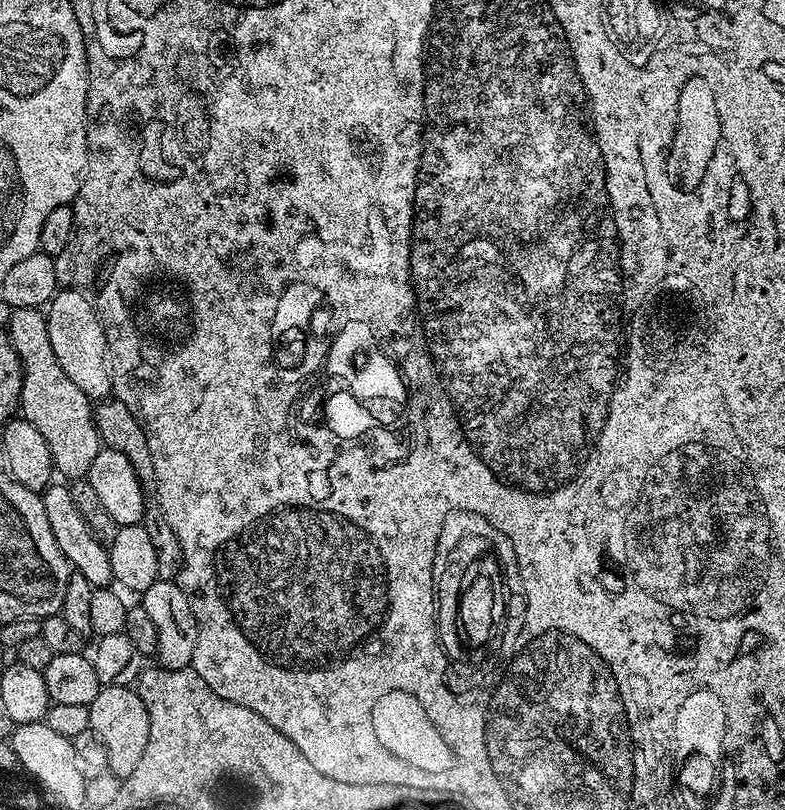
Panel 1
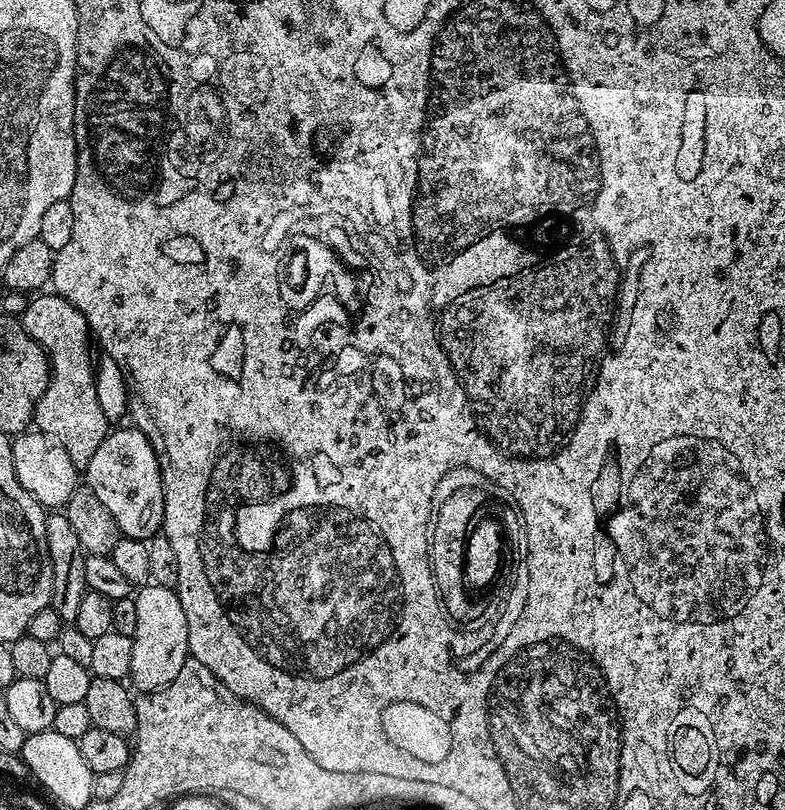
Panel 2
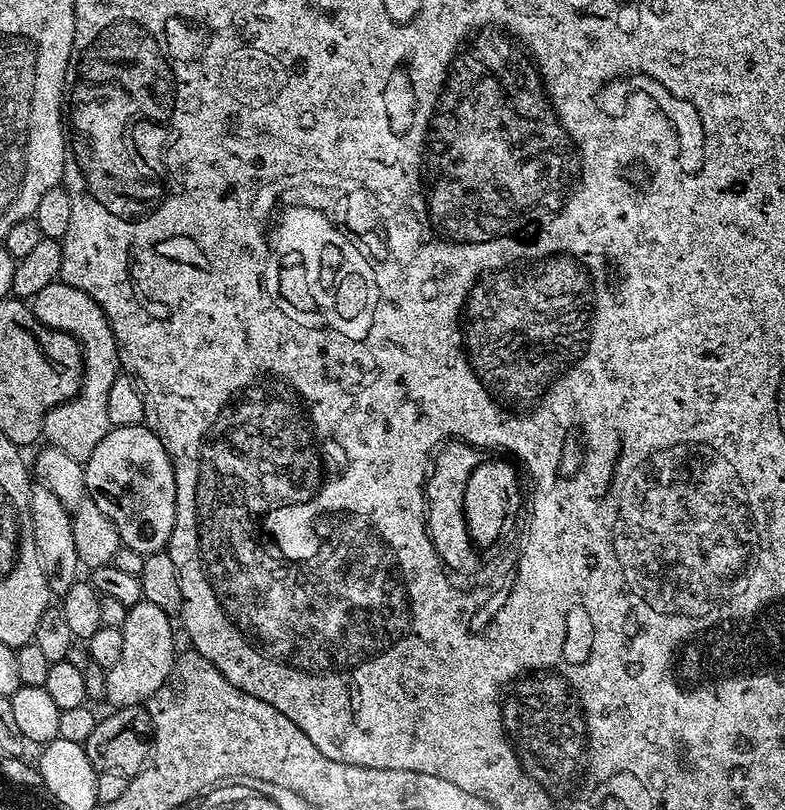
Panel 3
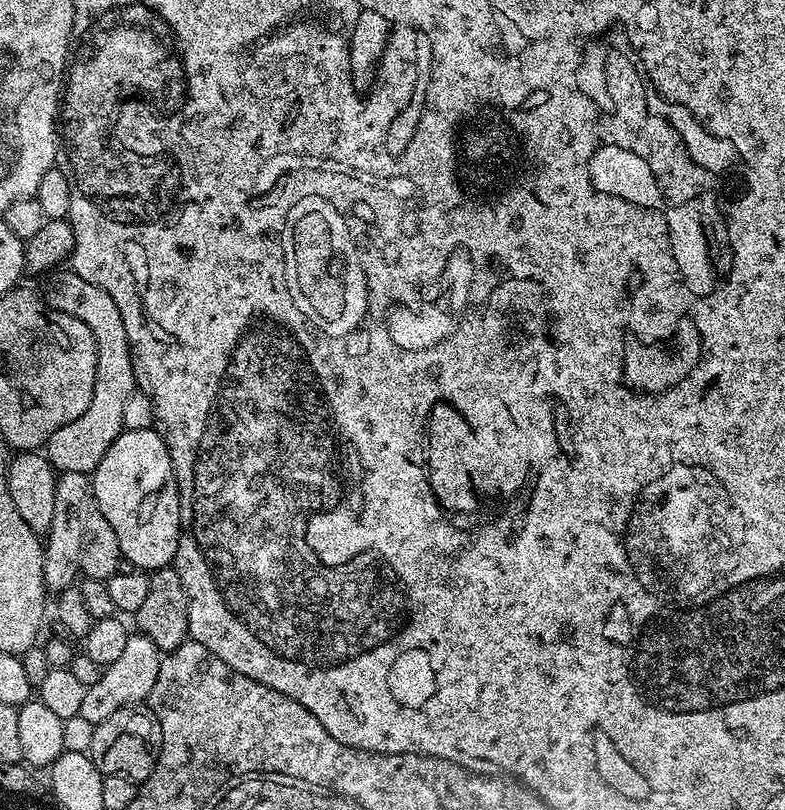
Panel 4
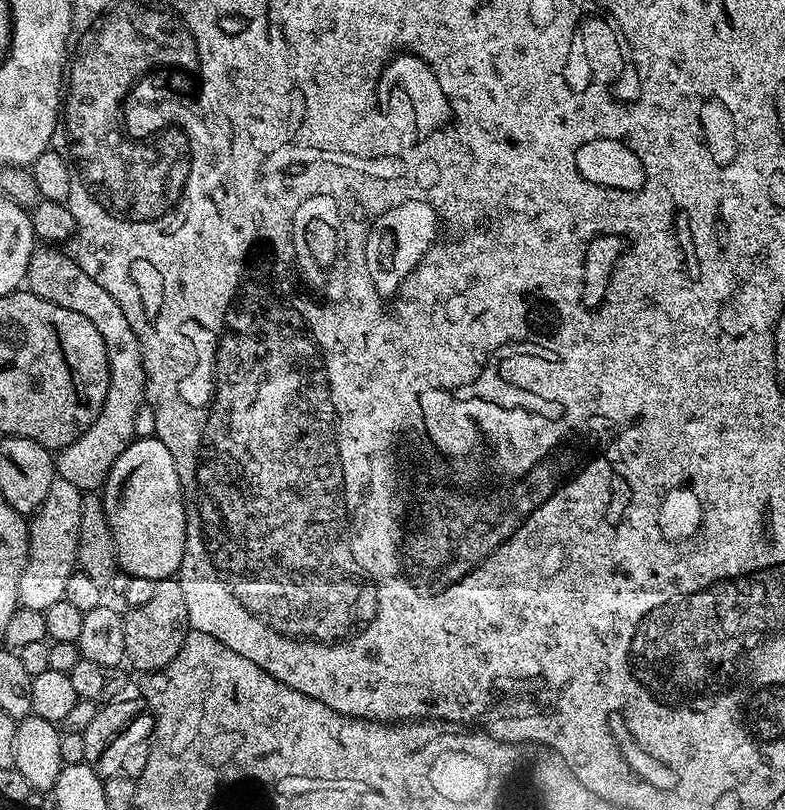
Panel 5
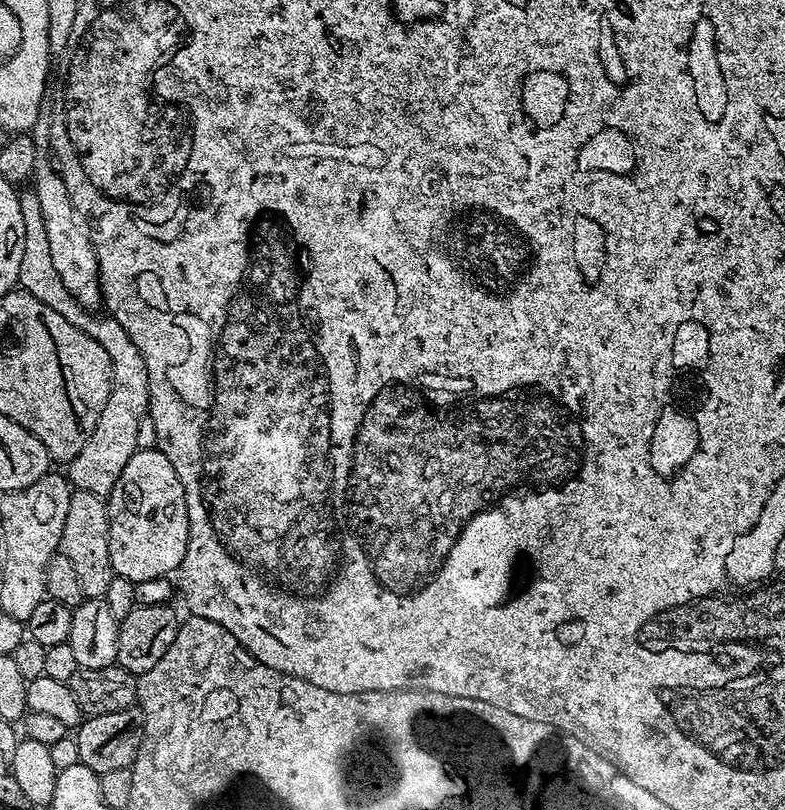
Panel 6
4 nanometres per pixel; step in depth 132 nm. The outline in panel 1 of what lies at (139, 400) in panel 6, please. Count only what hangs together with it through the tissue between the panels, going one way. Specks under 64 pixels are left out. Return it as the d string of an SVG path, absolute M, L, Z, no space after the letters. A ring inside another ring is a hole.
M14 308L6 331L8 341L12 343L14 350L20 355L20 364L24 368L19 415L26 422L30 422L30 426L34 426L34 430L38 430L38 434L42 434L42 438L46 438L46 446L50 446L53 469L59 475L61 472L65 476L61 476L65 481L85 479L90 465L93 464L94 458L98 458L102 447L102 441L96 429L93 401L89 400L86 394L82 394L82 390L78 390L78 386L74 386L74 382L70 382L70 378L66 378L66 370L62 370L62 366L58 366L58 358L54 358L52 339L48 336L48 317L41 309Z

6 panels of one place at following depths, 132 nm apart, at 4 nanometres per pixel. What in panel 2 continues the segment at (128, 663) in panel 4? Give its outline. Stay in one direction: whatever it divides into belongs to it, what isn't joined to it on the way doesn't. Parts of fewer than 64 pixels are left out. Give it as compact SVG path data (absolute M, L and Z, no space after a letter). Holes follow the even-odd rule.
M149 582L135 593L134 599L138 606L138 626L131 637L128 676L133 689L141 688L139 691L147 694L174 682L174 678L178 678L178 670L182 670L182 666L190 658L188 623L186 610L182 610L182 602L175 588Z

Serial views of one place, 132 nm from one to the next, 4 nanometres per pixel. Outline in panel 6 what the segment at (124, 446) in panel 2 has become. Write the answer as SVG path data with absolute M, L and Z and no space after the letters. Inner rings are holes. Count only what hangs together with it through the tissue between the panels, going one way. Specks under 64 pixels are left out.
M142 448L126 462L122 478L106 498L110 562L117 576L141 584L150 578L171 577L179 569L188 545L186 494L170 458L156 448Z

